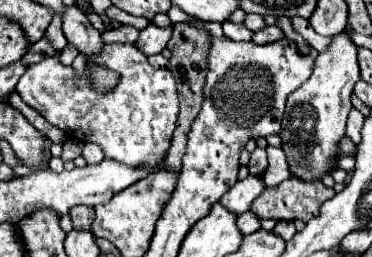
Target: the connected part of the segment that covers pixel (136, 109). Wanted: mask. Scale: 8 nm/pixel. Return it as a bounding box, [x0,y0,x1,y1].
[16,44,178,172]

